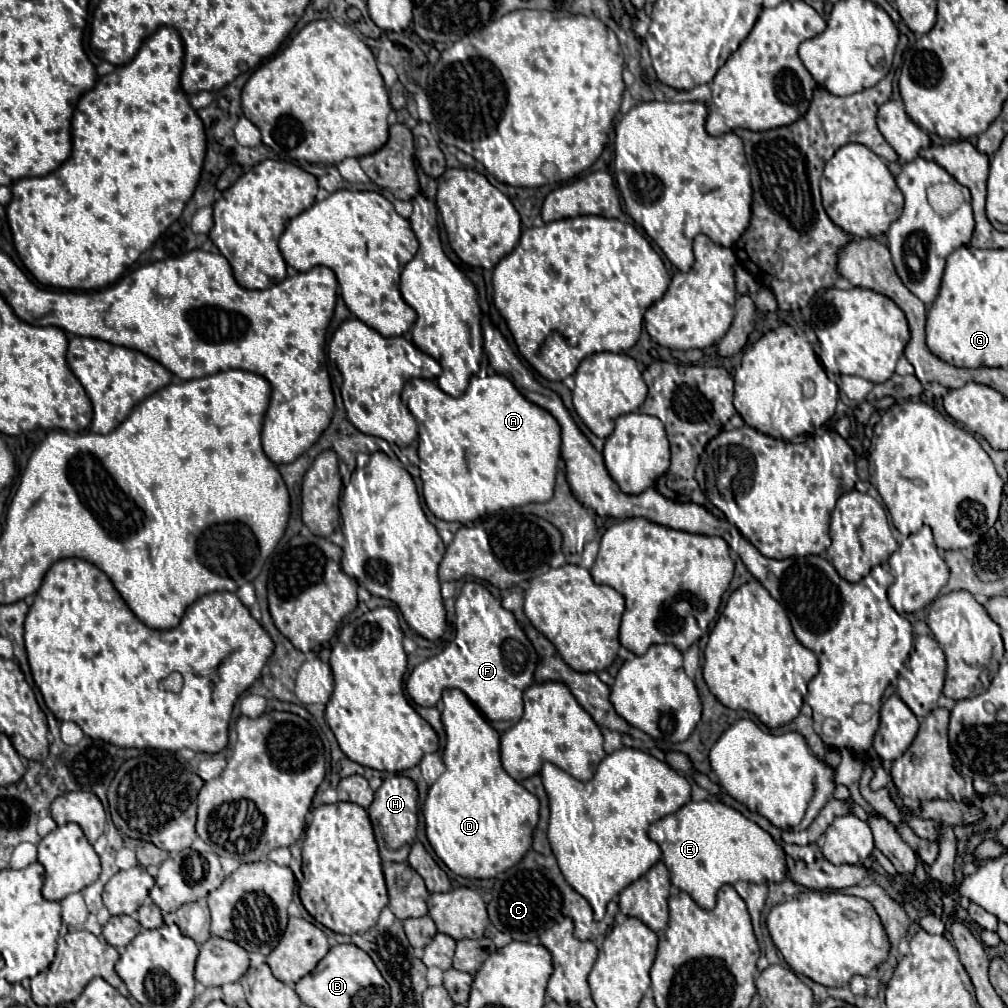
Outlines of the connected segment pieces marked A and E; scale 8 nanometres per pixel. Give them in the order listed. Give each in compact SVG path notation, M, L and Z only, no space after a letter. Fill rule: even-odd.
M482 366L481 371L471 378L467 391L461 397L443 393L433 379L409 379L401 399L419 421L417 452L423 499L435 517L466 524L485 521L501 509L511 509L525 503L545 503L551 499L561 447L559 423L551 413L527 401L507 377L498 373L489 375L488 370L486 375L486 366Z
M689 801L677 813L671 813L649 827L649 837L661 847L663 863L669 869L671 883L681 891L687 891L691 899L701 909L713 909L715 897L721 885L735 885L737 881L745 883L781 883L789 877L789 861L783 847L757 823L741 815L739 811L727 807L721 801Z

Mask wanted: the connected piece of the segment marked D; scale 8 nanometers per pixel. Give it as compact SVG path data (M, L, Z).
M445 689L443 703L447 771L429 787L423 805L427 839L455 875L489 879L517 865L531 847L531 835L539 821L539 799L505 773L499 759L499 733L467 695L459 689Z

